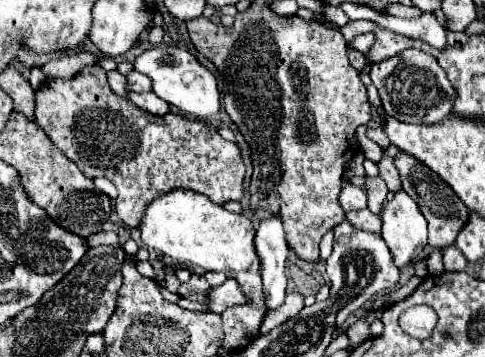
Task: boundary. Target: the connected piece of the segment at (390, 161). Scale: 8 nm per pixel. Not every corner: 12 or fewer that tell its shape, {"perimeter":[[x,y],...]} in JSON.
{"perimeter":[[394,145],[386,149],[386,157],[378,163],[380,177],[392,193],[400,191],[398,169],[394,167]]}

